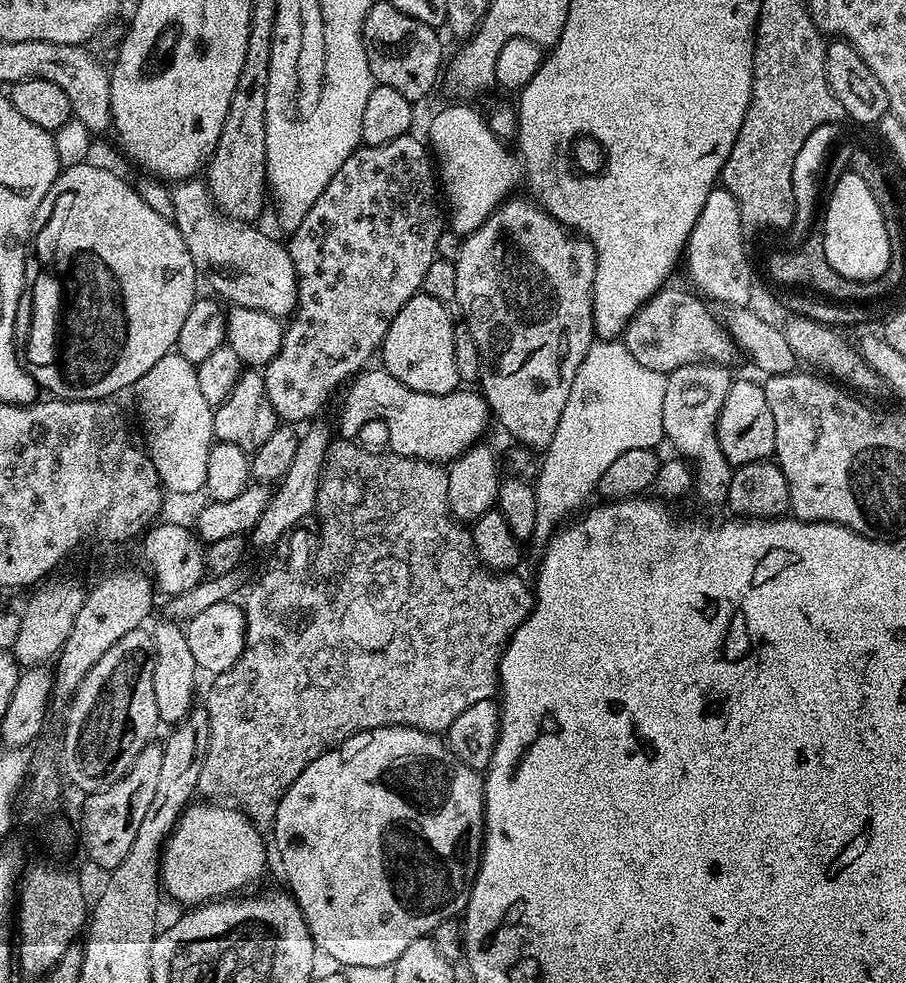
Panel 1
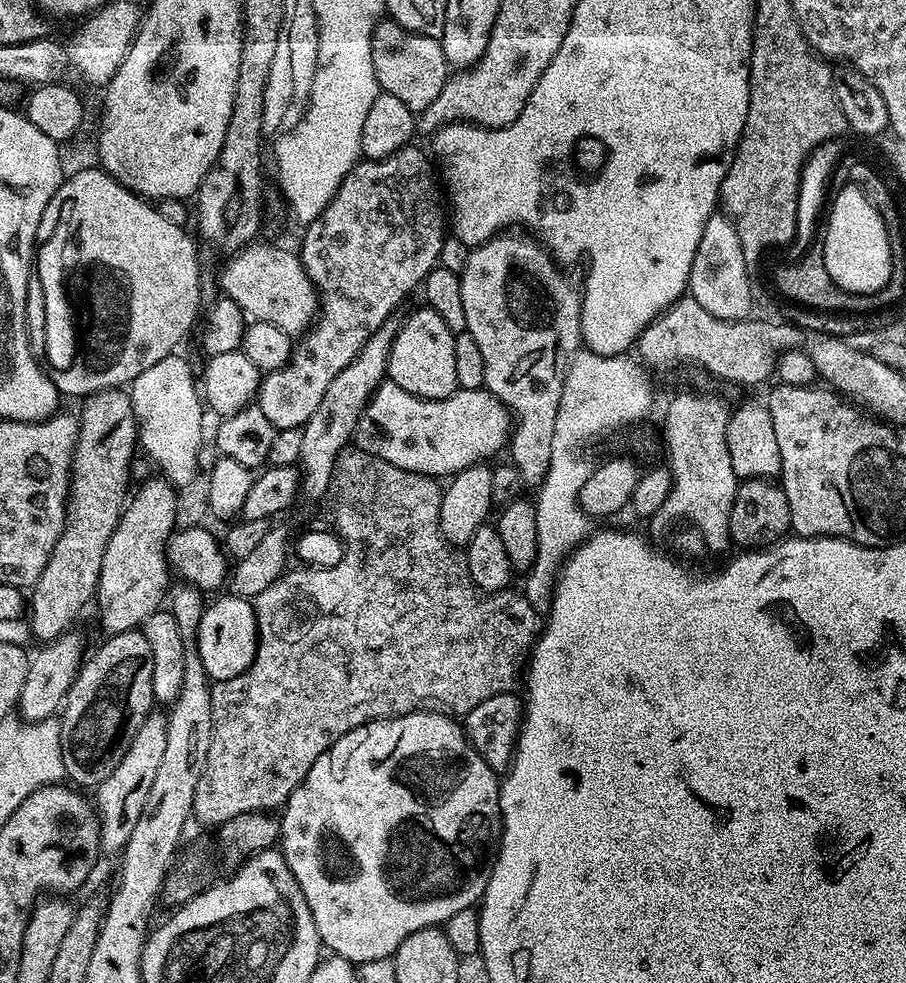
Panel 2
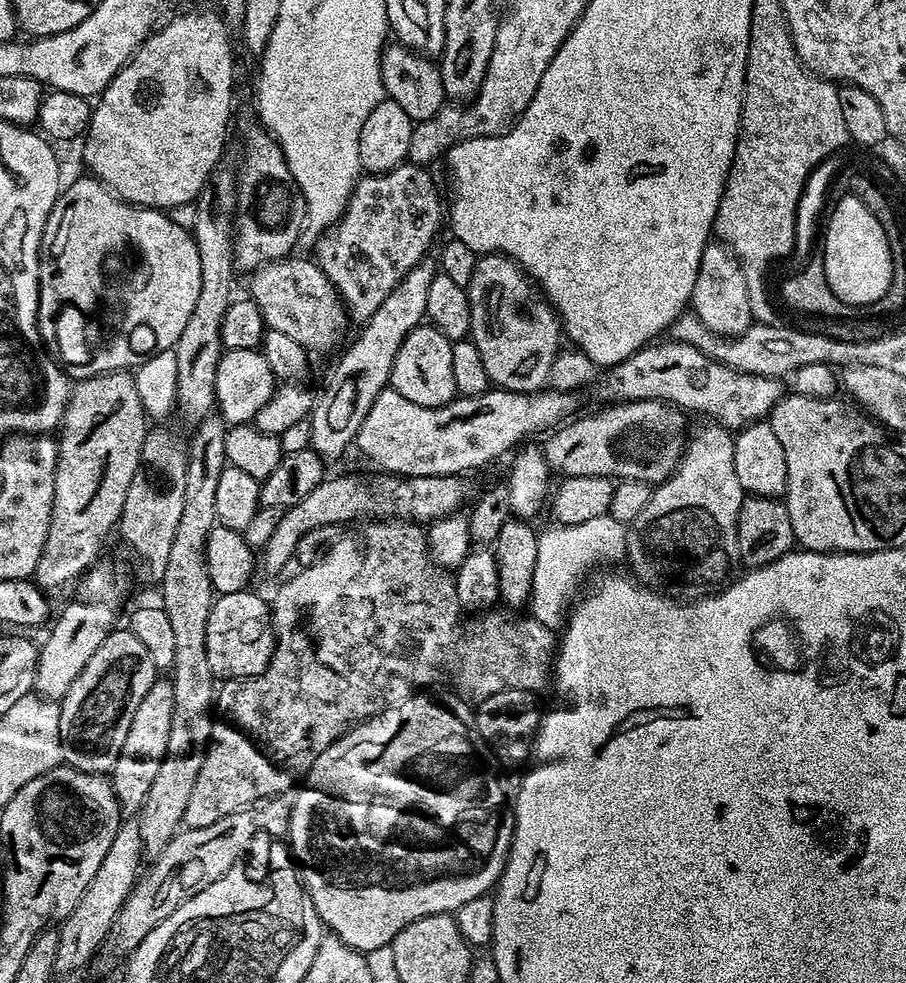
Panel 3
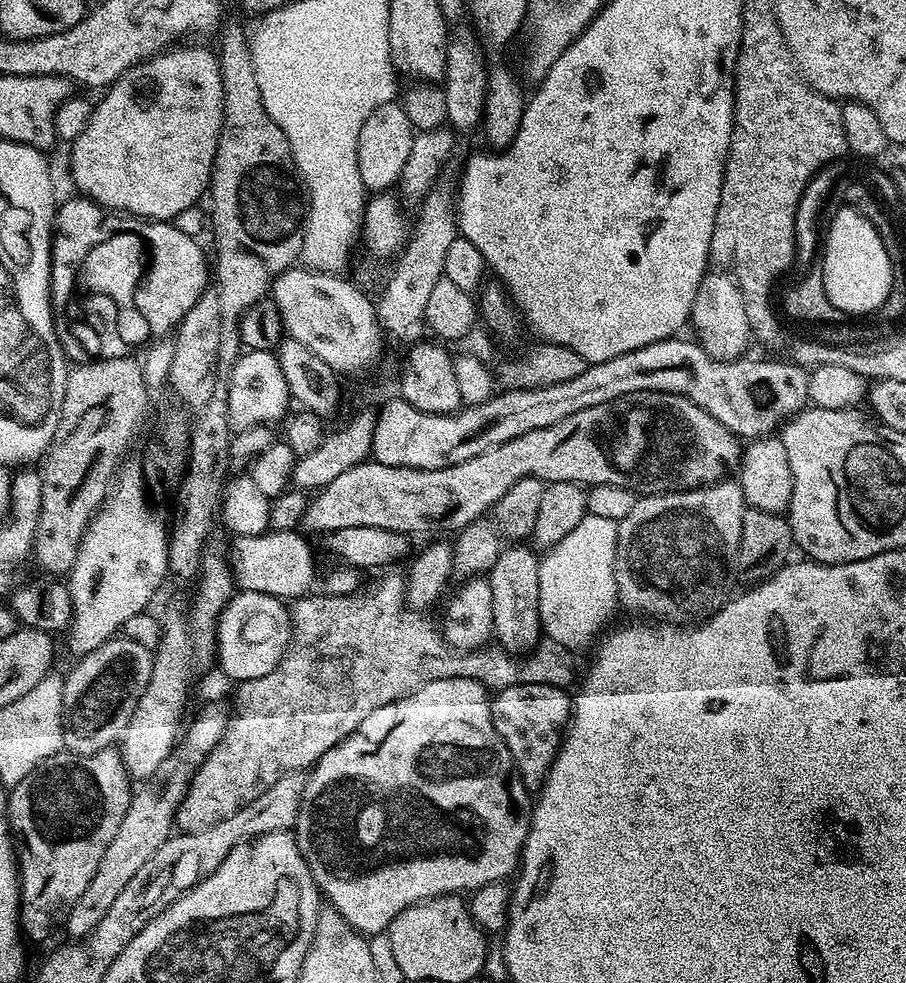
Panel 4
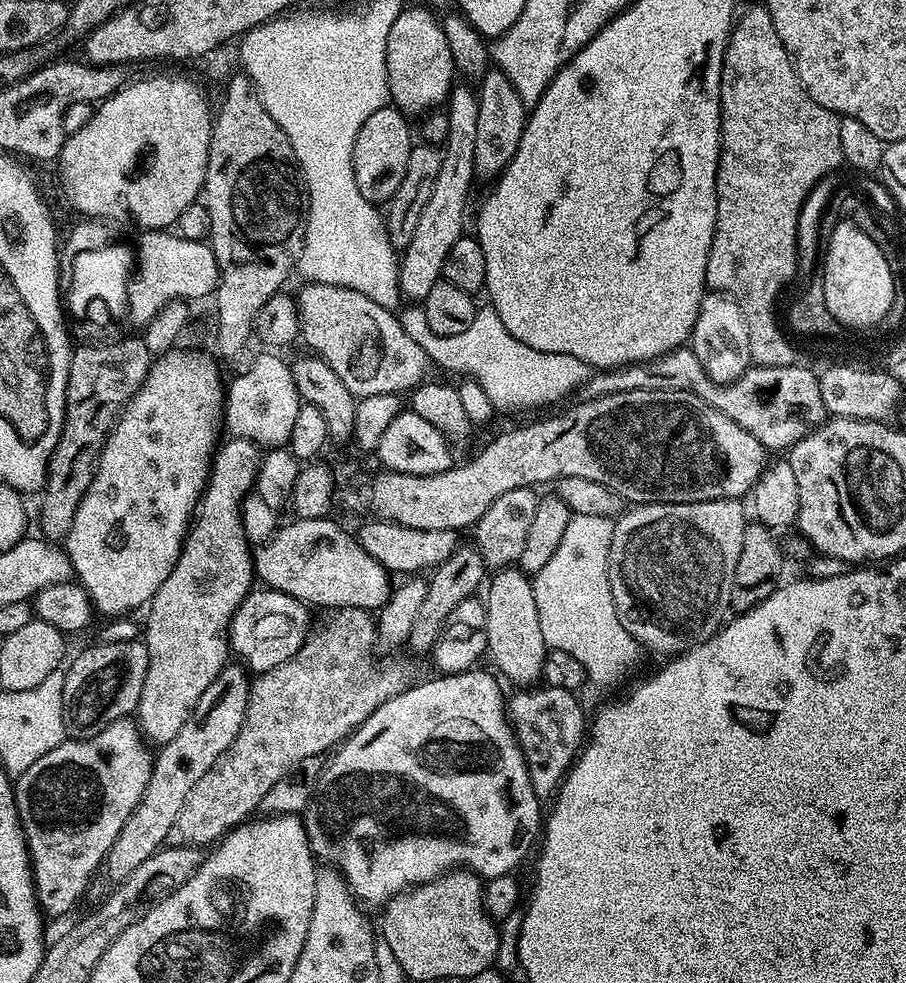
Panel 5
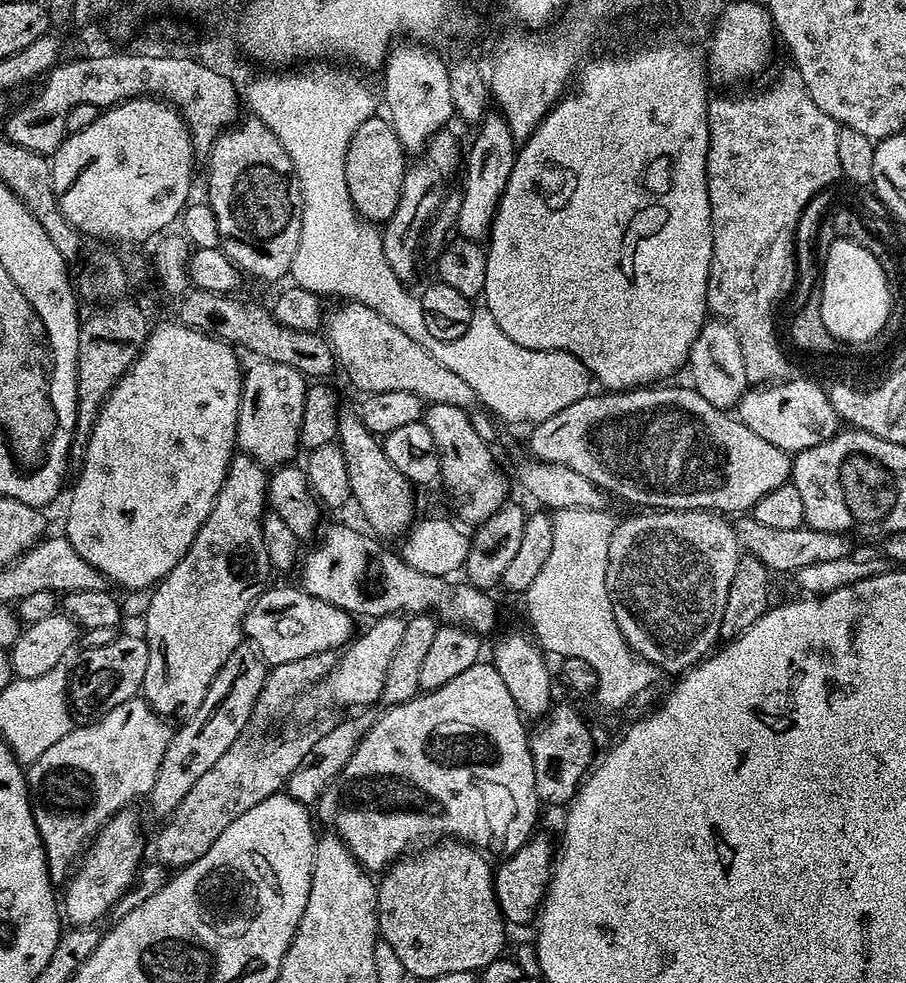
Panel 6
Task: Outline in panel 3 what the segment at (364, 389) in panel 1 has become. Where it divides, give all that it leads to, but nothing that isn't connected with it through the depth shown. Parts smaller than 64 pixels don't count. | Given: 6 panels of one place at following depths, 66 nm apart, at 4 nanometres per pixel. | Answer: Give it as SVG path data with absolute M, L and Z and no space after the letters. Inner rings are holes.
M555 386L538 392L508 392L498 387L491 391L477 396L461 395L442 406L417 406L402 398L398 390L384 388L374 398L374 406L370 406L370 414L366 414L358 430L355 447L360 447L361 454L373 460L384 474L458 476L482 468L508 451L511 453L534 432L547 433L571 421L581 411L575 391Z

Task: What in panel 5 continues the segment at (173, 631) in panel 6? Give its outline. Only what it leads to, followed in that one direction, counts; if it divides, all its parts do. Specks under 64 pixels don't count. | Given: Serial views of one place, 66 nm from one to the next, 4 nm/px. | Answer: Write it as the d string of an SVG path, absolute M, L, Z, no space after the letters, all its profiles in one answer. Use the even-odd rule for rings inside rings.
M226 440L217 447L216 455L212 458L212 471L208 474L208 483L194 513L194 523L185 535L178 562L166 582L158 586L146 608L148 625L143 625L142 643L148 647L148 665L136 712L143 735L151 743L153 740L156 746L170 742L170 738L174 738L178 730L186 726L186 718L190 718L194 706L198 706L198 698L206 694L206 686L210 686L224 665L229 663L230 641L227 631L232 626L238 606L254 588L254 548L244 535L242 505L255 489L262 449L253 440Z

